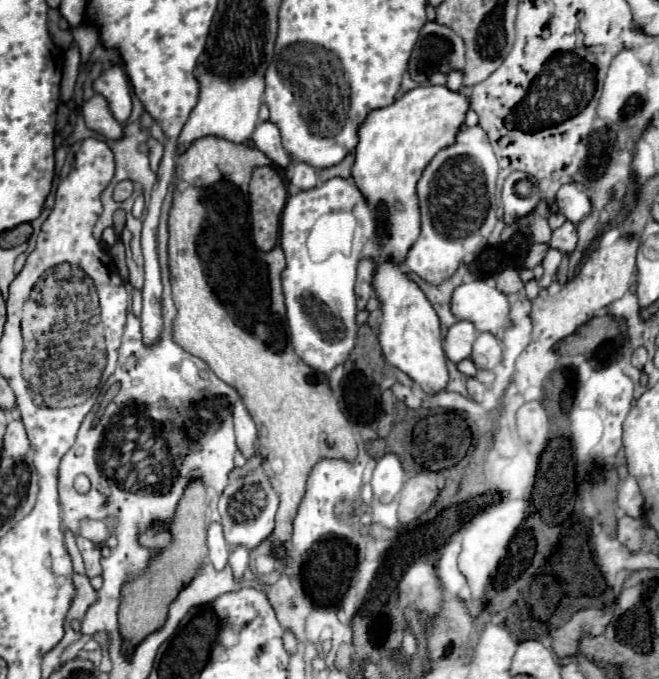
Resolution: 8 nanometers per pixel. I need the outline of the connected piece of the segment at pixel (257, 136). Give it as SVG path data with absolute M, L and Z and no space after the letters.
M269 121L267 123L259 123L257 129L253 131L253 137L251 139L255 143L255 149L259 149L261 153L265 153L279 169L283 169L283 171L289 169L291 157L283 149L281 135L279 135L279 129L275 125L271 125Z

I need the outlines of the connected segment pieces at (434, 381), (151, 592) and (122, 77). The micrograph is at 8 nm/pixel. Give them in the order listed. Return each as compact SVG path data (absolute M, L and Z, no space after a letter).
M425 85L415 87L407 91L403 97L399 97L395 103L373 109L367 119L359 127L359 143L355 151L355 163L351 169L351 177L355 179L357 189L367 199L369 207L375 211L381 243L377 247L377 269L373 275L373 291L381 305L381 325L379 325L379 343L385 359L407 373L425 393L435 393L447 387L449 371L447 371L447 357L443 353L443 341L441 341L441 329L439 329L439 317L435 309L431 307L425 293L419 289L415 281L409 279L409 275L403 271L403 261L407 257L407 251L417 241L421 231L421 217L419 217L419 201L417 201L417 181L421 179L421 173L429 165L429 161L435 157L437 151L449 147L455 143L455 135L465 123L465 115L469 111L469 97L451 91L445 85Z
M193 481L187 487L183 499L179 501L175 519L169 525L173 533L171 547L167 547L159 557L155 557L155 561L151 563L151 569L147 569L143 577L129 581L123 587L123 597L121 597L117 619L119 619L119 633L123 637L123 651L127 657L133 655L135 647L147 635L163 627L163 623L167 621L169 603L175 601L181 589L187 587L195 579L199 567L203 565L207 557L207 511L209 511L207 491L201 481Z
M111 65L101 71L101 75L93 83L95 93L103 95L109 103L109 109L113 117L119 123L125 123L131 115L131 93L129 93L129 81L125 71L119 65Z

